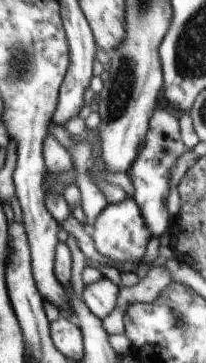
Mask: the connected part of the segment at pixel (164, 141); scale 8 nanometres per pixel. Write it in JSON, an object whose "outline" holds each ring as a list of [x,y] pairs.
{"outline":[[[158,107],[151,125],[146,140],[139,150],[138,156],[134,159],[128,175],[134,187],[133,197],[141,206],[152,235],[160,237],[170,232],[174,227],[174,219],[168,206],[168,197],[172,190],[169,181],[171,181],[173,167],[177,165],[181,155],[189,149],[182,138],[180,119],[177,119],[171,111]]]}

